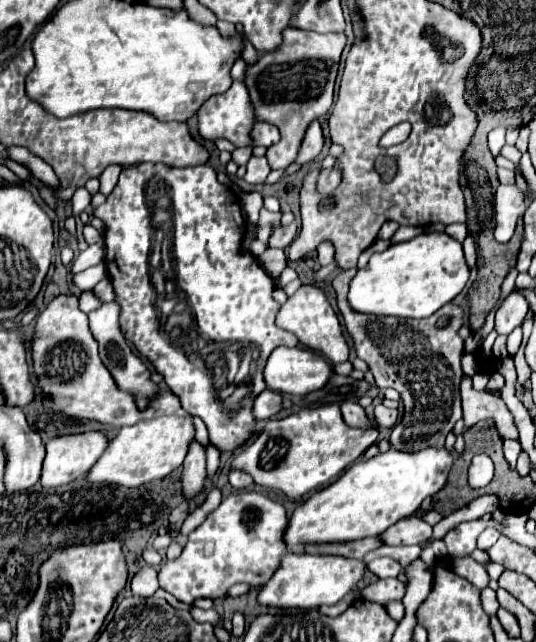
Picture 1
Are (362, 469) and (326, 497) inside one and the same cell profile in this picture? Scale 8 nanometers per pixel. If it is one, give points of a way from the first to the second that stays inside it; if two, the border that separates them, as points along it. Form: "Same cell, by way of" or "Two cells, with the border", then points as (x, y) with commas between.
Same cell, by way of (346, 479)

